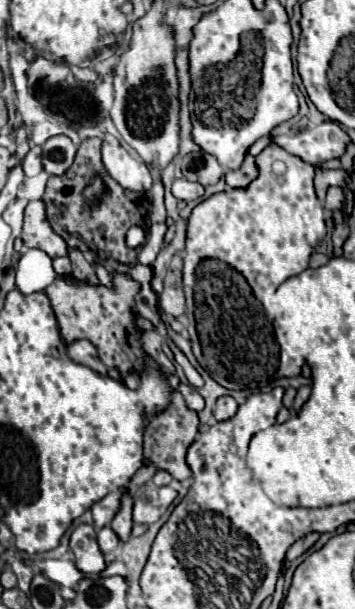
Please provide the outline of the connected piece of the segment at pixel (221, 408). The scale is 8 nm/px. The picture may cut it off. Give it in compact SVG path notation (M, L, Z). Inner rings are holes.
M220 397L214 407L214 417L216 417L216 421L226 421L226 419L234 417L236 409L238 409L238 403L232 397Z

